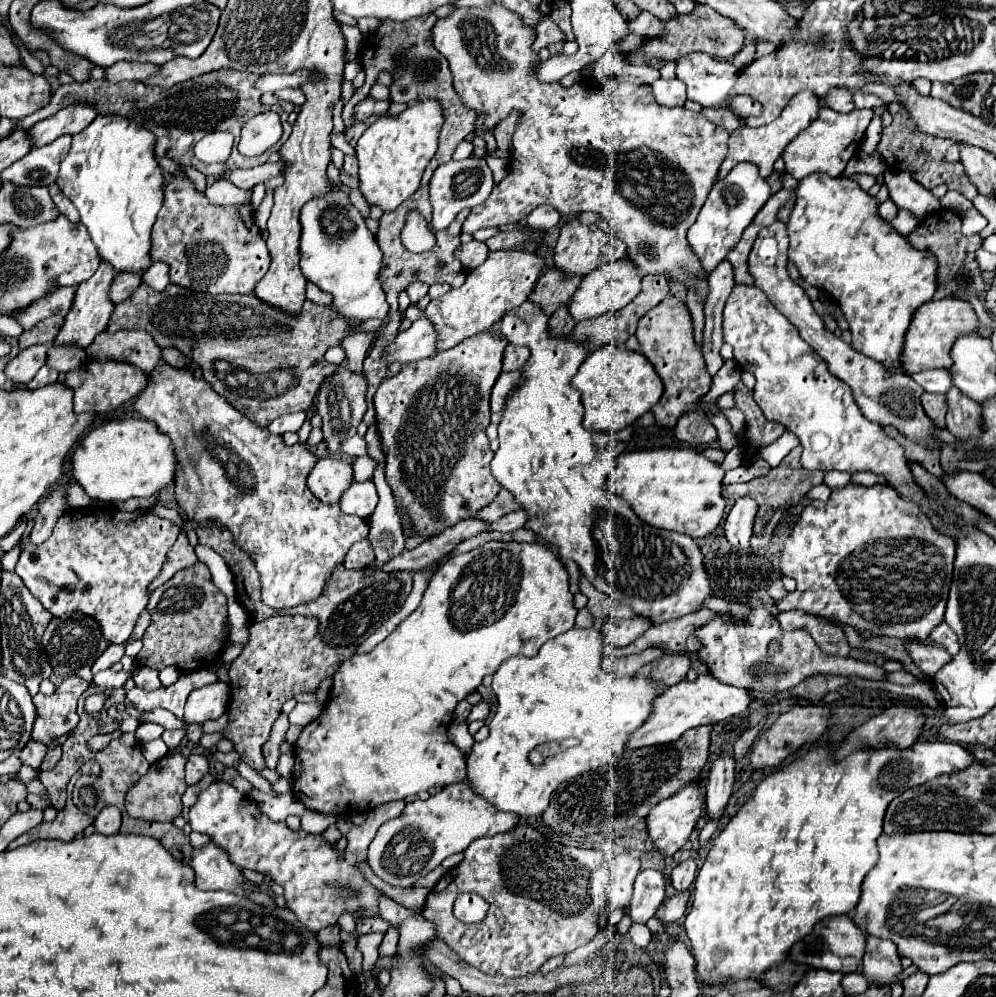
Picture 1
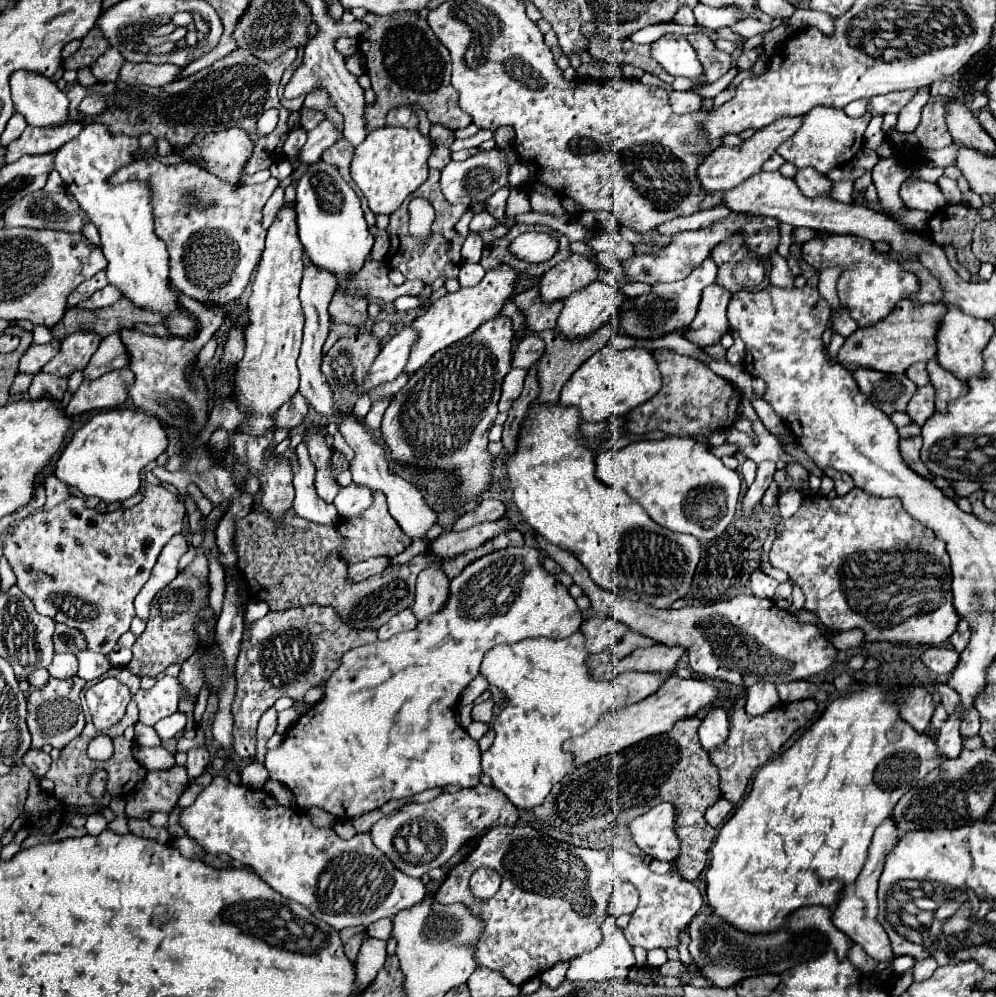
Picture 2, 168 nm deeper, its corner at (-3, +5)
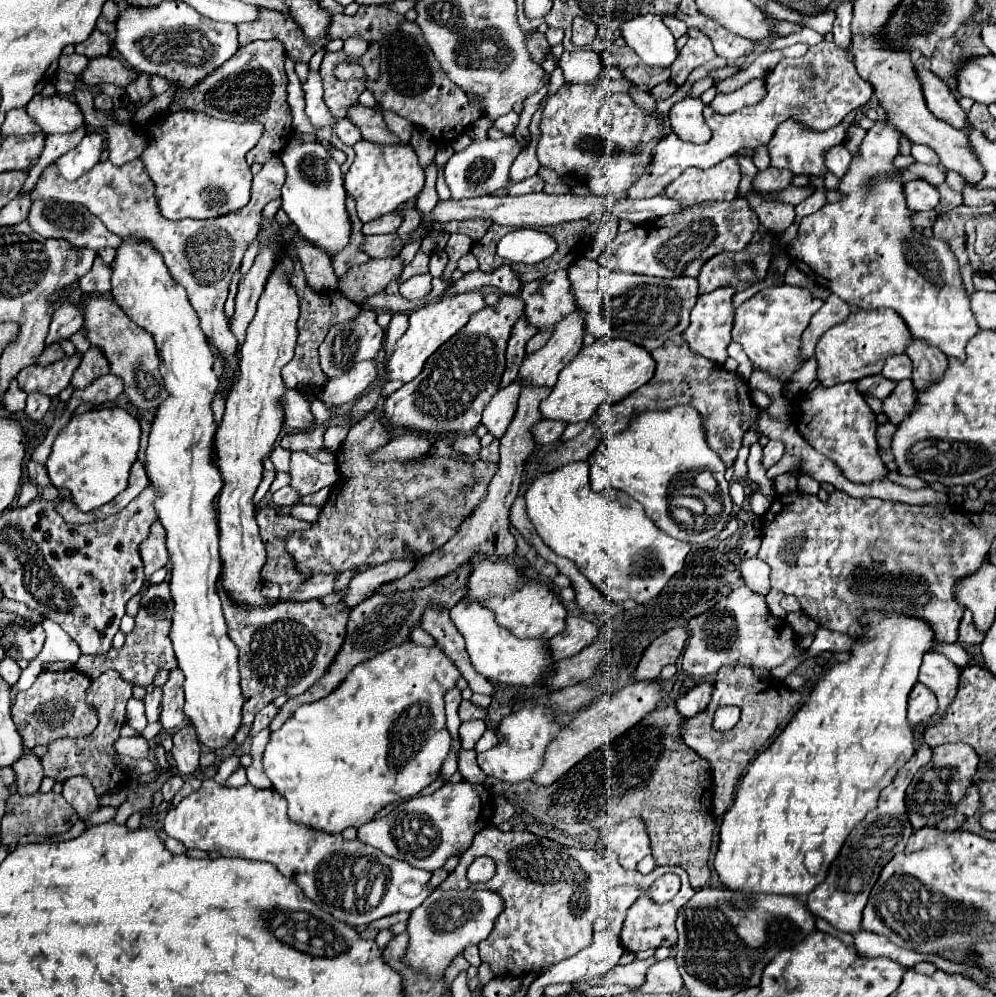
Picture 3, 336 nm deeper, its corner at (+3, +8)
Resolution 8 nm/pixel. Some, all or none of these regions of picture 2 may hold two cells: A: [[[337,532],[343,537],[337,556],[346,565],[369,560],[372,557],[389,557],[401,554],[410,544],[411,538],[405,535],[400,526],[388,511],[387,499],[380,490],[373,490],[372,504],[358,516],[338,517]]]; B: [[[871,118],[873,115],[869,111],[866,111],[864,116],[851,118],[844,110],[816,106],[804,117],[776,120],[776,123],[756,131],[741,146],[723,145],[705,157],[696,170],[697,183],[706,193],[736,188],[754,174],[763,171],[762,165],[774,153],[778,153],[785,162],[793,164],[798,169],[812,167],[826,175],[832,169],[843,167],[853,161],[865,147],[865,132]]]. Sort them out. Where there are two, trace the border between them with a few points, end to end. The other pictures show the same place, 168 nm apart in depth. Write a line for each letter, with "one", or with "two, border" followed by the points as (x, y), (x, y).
A: one
B: two, border (803, 117), (799, 126), (775, 150), (776, 152)

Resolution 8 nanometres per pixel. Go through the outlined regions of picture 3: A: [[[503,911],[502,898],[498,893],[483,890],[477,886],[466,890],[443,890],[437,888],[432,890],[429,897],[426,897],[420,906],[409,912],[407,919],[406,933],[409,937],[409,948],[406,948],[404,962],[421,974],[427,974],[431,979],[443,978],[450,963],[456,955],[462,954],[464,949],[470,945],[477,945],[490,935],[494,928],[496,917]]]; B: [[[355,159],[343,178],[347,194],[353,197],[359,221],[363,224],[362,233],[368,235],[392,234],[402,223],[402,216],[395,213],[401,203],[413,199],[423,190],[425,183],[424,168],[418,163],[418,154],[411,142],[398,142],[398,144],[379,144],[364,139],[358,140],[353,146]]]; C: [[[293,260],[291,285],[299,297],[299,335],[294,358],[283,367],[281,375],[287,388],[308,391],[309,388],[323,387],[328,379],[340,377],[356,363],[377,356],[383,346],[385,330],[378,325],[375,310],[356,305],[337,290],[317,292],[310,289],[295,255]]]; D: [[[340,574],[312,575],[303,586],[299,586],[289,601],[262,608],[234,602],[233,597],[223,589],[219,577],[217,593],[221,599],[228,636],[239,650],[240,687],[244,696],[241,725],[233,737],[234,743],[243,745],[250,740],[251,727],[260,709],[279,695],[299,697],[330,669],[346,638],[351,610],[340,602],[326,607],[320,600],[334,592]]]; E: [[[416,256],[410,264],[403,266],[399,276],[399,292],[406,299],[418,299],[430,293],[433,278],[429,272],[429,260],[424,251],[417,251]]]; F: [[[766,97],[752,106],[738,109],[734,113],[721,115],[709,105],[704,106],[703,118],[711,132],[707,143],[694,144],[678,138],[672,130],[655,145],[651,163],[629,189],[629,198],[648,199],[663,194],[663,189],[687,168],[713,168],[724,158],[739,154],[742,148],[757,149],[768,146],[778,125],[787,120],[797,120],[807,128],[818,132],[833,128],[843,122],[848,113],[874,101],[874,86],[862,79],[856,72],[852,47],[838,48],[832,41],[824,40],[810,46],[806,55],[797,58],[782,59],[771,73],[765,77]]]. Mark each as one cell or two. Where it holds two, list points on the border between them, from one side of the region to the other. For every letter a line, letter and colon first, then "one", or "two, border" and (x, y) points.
A: one
B: two, border (394, 212), (378, 217), (362, 223)
C: two, border (363, 308), (351, 320), (335, 324), (319, 344), (319, 366), (328, 378)
D: two, border (320, 599), (312, 597), (289, 601)
E: two, border (427, 273), (416, 274), (400, 282)
F: one

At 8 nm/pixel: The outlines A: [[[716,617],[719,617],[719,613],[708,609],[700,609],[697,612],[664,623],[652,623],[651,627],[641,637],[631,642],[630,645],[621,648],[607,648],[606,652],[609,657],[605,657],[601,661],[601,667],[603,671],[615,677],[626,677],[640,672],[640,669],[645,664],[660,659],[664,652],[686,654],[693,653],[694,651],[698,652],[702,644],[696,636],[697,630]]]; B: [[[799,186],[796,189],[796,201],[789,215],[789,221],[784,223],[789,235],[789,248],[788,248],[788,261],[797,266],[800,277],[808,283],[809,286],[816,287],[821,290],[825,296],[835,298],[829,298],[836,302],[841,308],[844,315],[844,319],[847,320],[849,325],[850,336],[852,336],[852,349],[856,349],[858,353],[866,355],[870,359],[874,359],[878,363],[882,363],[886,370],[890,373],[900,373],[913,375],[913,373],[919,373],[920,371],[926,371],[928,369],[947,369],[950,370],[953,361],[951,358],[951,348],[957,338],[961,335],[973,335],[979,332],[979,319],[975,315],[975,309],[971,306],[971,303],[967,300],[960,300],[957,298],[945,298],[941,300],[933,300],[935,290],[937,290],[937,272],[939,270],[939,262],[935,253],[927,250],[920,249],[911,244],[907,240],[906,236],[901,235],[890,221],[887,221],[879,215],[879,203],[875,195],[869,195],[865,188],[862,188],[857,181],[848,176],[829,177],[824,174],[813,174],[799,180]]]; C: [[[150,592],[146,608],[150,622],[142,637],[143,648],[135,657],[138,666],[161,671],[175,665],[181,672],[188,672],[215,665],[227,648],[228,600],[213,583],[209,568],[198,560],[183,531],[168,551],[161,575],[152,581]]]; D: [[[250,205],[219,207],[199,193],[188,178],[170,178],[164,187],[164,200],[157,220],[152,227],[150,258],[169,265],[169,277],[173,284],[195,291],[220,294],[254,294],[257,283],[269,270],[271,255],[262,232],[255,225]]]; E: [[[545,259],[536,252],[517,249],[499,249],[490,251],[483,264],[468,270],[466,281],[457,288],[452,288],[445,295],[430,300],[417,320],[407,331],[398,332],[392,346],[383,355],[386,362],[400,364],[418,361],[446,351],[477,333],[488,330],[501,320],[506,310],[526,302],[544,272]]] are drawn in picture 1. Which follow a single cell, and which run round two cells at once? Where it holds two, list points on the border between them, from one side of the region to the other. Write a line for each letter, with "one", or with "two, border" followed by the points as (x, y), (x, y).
A: two, border (664, 651), (656, 646), (649, 646), (625, 655), (608, 654)
B: two, border (932, 300), (925, 302), (912, 315), (911, 323), (904, 335), (900, 360), (907, 372)
C: two, border (197, 560), (175, 572), (151, 592)
D: one
E: two, border (424, 315), (434, 324), (439, 334), (436, 342), (438, 351)

